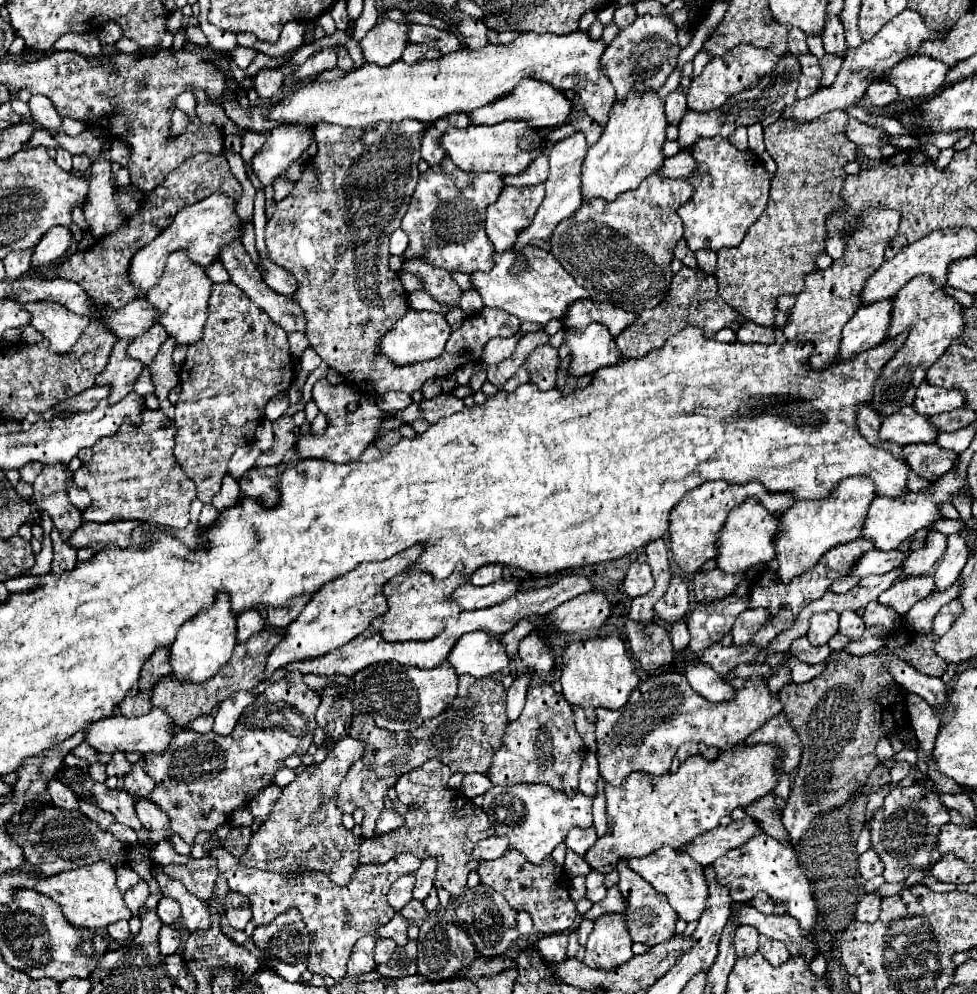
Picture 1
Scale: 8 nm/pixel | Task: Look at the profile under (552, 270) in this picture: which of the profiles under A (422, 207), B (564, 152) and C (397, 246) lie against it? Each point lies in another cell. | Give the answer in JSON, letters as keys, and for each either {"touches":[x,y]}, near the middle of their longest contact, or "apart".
{"A":{"touches":[487,270]},"B":{"touches":[521,250]},"C":"apart"}

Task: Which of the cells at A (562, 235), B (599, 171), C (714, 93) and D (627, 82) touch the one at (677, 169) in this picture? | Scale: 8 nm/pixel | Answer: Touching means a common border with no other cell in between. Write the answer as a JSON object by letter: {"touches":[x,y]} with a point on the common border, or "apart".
{"A":{"touches":[671,177]},"B":{"touches":[662,165]},"C":"apart","D":"apart"}

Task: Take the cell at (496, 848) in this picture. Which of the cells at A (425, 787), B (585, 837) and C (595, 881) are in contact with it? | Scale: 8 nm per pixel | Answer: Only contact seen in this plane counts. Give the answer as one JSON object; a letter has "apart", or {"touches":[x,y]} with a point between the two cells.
{"A":{"touches":[477,844]},"B":"apart","C":"apart"}

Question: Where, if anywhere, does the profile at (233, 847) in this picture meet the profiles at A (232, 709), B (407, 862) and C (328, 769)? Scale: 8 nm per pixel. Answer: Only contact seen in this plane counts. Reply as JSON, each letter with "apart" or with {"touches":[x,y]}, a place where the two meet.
{"A":"apart","B":{"touches":[229,852]},"C":{"touches":[247,846]}}

